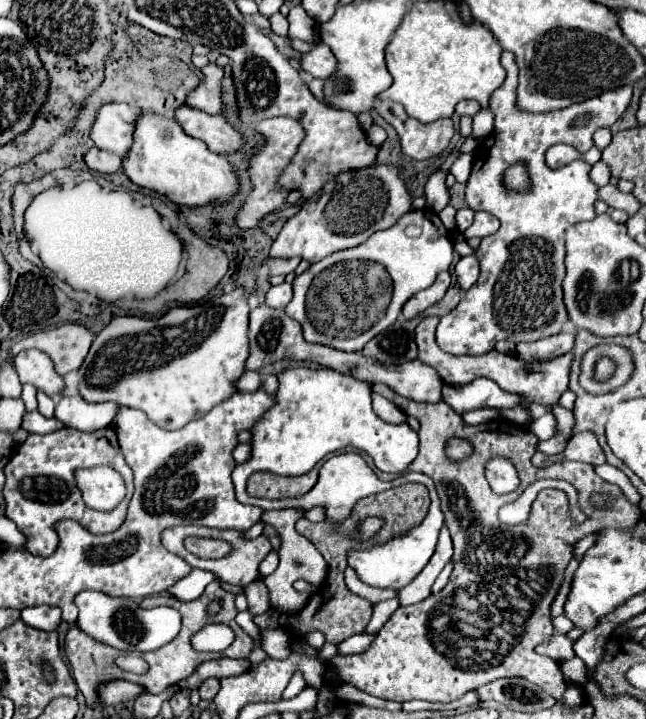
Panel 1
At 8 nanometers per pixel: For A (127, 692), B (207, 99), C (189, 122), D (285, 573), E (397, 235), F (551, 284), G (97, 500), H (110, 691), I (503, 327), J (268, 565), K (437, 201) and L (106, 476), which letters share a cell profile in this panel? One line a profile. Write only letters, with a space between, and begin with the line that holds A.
A H
B
C
D
E
F I
G L
J
K

